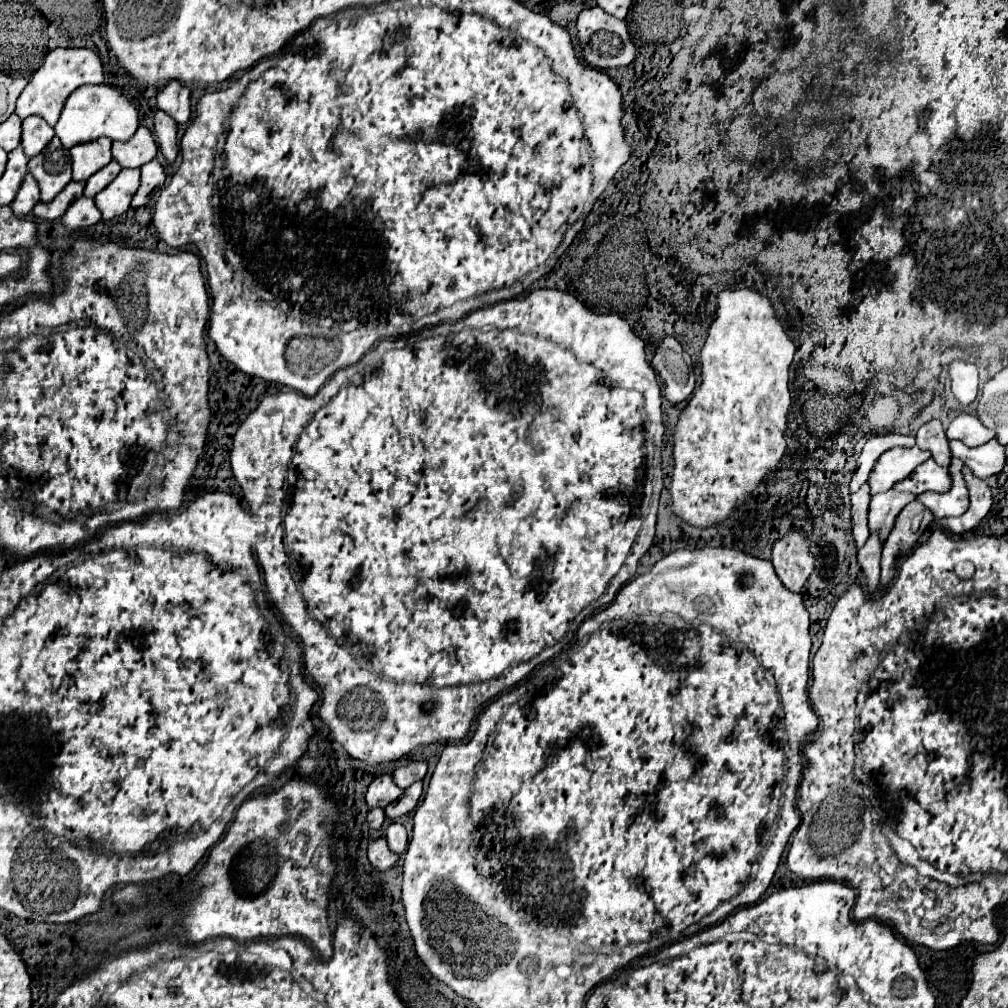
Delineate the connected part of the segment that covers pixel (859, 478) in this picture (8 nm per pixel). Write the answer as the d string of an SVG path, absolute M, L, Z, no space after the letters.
M895 432L869 438L867 444L863 446L863 450L861 450L859 460L857 460L857 470L851 478L851 492L855 492L861 484L867 482L869 472L871 472L875 460L881 456L881 452L895 448L895 446L913 446L913 444L915 444L913 436L903 436L903 434L895 434Z

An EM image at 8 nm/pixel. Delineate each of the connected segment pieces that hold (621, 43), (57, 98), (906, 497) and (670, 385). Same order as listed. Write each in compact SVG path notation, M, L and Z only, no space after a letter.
M599 6L585 8L577 16L577 38L579 38L579 44L581 44L581 58L585 60L585 64L589 64L593 68L599 68L599 70L619 68L619 66L631 64L633 58L635 58L635 46L629 40L625 22L605 14Z
M55 48L47 54L43 66L33 74L27 88L17 98L15 112L23 118L27 116L41 116L49 126L55 126L65 104L65 98L83 84L101 84L103 82L103 68L101 60L93 50L87 48Z
M887 490L887 492L875 494L869 504L869 530L871 530L871 534L877 534L879 540L885 540L895 524L897 514L911 500L915 500L915 496L909 492Z
M665 336L659 342L651 364L663 382L663 394L669 402L679 404L691 396L695 386L693 360L673 336Z

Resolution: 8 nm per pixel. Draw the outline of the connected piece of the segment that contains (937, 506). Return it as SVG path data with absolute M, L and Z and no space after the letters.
M951 458L949 474L951 474L951 488L947 492L923 492L917 496L917 500L931 510L935 518L947 518L947 516L961 516L969 508L969 494L967 486L963 482L961 474L963 462Z

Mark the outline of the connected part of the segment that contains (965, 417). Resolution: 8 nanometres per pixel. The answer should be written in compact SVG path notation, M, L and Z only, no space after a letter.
M959 414L947 428L947 438L949 440L961 440L967 446L981 446L985 442L989 442L995 436L995 432L991 432L989 428L985 428L977 416L971 414Z

